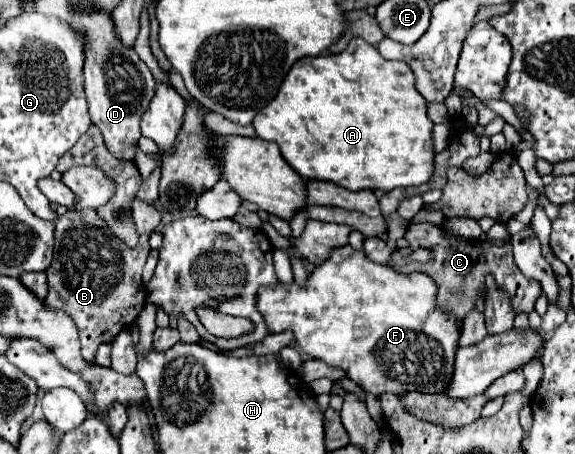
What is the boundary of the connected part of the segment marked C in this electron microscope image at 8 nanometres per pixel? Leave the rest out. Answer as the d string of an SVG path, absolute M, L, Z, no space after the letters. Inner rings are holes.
M421 222L421 224L409 224L407 232L405 232L405 240L409 242L409 248L403 250L395 250L393 258L389 262L391 268L395 268L395 272L413 272L413 270L421 270L427 276L431 276L437 284L437 296L435 296L435 304L447 312L453 314L459 322L463 322L463 318L475 308L475 300L477 298L485 298L487 296L487 288L485 288L485 276L493 274L497 286L509 294L511 298L511 306L515 314L531 314L535 310L535 300L541 296L541 288L539 282L525 278L515 260L513 260L513 248L511 244L491 244L489 250L483 248L483 242L475 242L475 240L467 240L467 238L457 238L457 236L447 236L445 230L441 226L429 224L429 222ZM419 246L427 246L433 250L433 260L427 264L403 264L403 256L407 256L409 252L413 252Z

